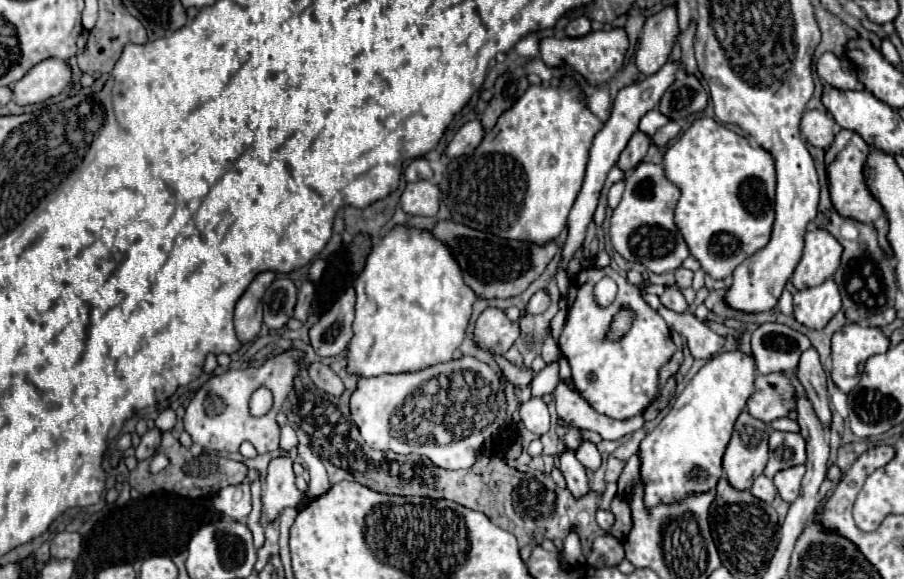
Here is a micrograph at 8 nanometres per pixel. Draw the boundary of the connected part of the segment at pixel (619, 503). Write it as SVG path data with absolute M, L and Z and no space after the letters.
M615 497L611 503L611 511L615 515L615 525L611 527L611 535L617 539L625 539L631 531L631 509L623 497Z

